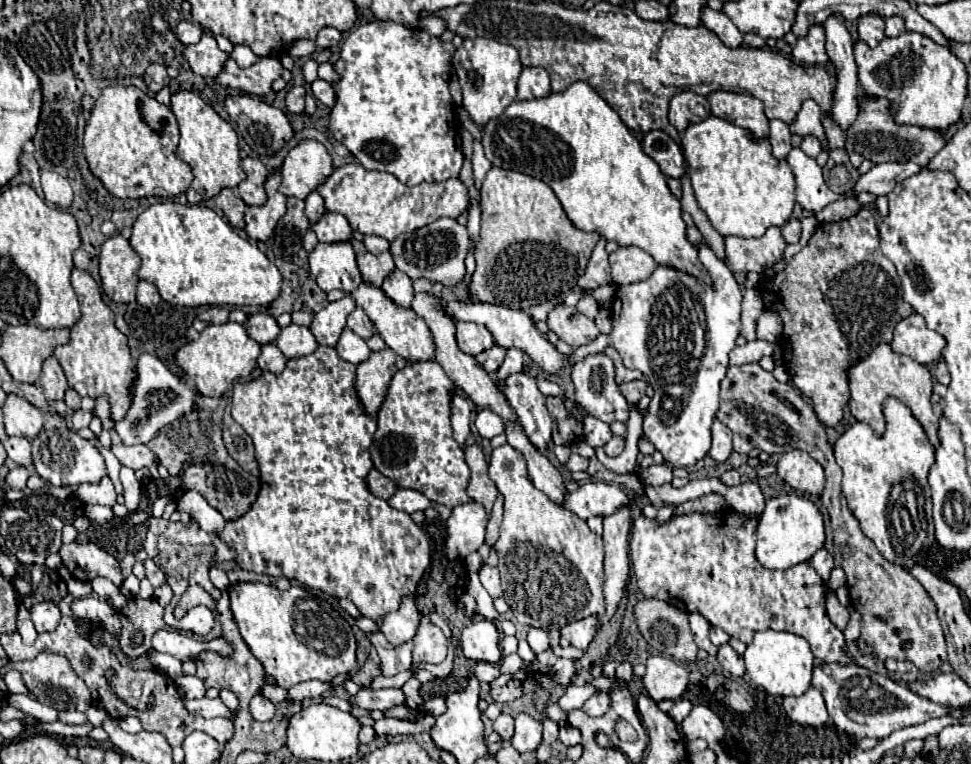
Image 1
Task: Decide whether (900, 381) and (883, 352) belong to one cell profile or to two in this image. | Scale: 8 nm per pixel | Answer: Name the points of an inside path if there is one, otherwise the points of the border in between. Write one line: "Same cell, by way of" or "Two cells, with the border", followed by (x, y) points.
Same cell, by way of (898, 381)

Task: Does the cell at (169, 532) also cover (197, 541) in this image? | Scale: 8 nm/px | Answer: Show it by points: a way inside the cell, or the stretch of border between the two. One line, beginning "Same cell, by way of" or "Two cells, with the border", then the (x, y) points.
Same cell, by way of (189, 536)

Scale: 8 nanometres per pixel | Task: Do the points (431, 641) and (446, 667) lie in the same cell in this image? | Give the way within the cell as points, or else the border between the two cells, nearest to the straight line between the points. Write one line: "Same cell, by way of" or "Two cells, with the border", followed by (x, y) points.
Two cells, with the border (416, 666), (418, 664), (443, 663), (446, 660), (450, 643)

